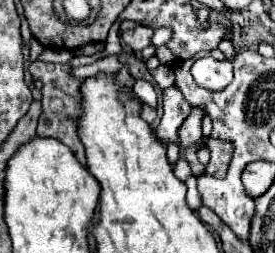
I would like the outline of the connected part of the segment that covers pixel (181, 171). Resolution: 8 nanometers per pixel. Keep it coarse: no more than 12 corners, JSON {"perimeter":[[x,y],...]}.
{"perimeter":[[183,157],[173,165],[177,179],[185,181],[191,175],[191,167]]}

